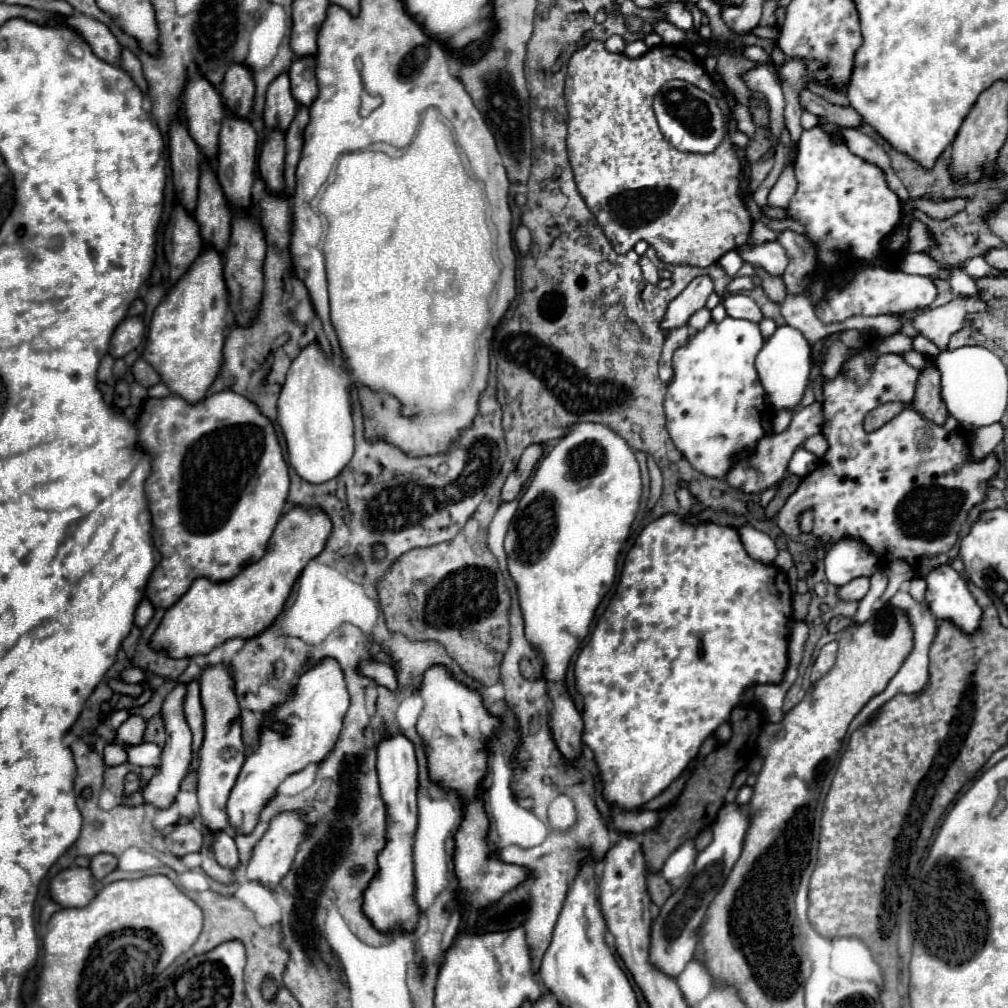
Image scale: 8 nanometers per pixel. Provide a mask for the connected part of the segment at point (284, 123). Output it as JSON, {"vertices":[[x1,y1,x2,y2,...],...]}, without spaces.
{"vertices":[[277,76,267,90,267,104,265,104,265,126,267,130,279,130,285,134,289,122,293,122,293,114,297,114,297,102,291,96,289,76]]}

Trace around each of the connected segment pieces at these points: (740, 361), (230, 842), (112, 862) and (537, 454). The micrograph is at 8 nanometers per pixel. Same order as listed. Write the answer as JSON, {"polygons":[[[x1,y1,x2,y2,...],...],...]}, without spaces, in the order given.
{"polygons":[[[727,316,719,324,709,322,705,330,689,338,687,344,679,348,673,356,675,376,669,382,665,394,667,430,675,446,689,460,689,464,711,478,725,478,727,470,737,460,737,454,741,450,753,450,759,438,773,434,771,410,763,402,763,386,755,370,755,358,763,342,765,340,761,336,759,324,749,320,735,320]],[[205,830,205,834,209,834,211,851,218,863,223,867,235,869,240,862,235,840,225,832,211,834]],[[97,854,97,856,91,858,89,868,91,868,93,878,101,880,101,878,105,878,109,872,113,872,117,868,117,858,111,856,111,854]],[[533,444,533,446,525,448,525,452,523,452,519,464,517,464,517,468,509,474,509,478,507,478,507,482,505,482,503,490,501,490,503,502,509,502,509,500,517,498,517,494,521,492,523,484,531,476,531,472,533,472,537,460,541,458,541,454,543,454,543,444]]]}

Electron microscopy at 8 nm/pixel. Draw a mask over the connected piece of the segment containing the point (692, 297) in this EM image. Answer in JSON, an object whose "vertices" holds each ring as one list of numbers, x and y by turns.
{"vertices":[[697,276,665,310,665,316,661,320,661,330,665,336,669,330,675,330,677,326,685,326,689,318,701,310,707,302,707,296,713,292,713,282,709,276]]}

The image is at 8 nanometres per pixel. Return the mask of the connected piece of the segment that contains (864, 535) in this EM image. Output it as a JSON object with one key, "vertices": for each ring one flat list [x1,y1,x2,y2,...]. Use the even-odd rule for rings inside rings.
{"vertices":[[885,354,879,356,875,364,875,372,867,384,861,386,853,380,847,380,843,374,839,374,837,378,829,380,823,386,823,394,825,394,823,436,829,442,829,450,821,458,815,472,803,478,799,490,787,500,787,504,777,514,777,526,785,534,789,534,797,542,807,544,809,548,815,548,819,540,825,546,831,546,833,542,845,536,861,538,879,556,883,564,897,558,903,558,909,564,917,564,917,558,947,552,955,544,957,534,965,524,967,512,977,502,985,500,987,480,997,474,999,464,993,454,981,464,973,462,961,430,947,432,943,426,925,420,909,406,915,394,917,376,919,370,911,368,901,356],[895,400,905,402,907,408,891,422,887,422,881,430,867,432,863,428,865,414,885,402,895,402],[805,510,813,510,815,514,813,534,805,534,799,530,799,516]]}

